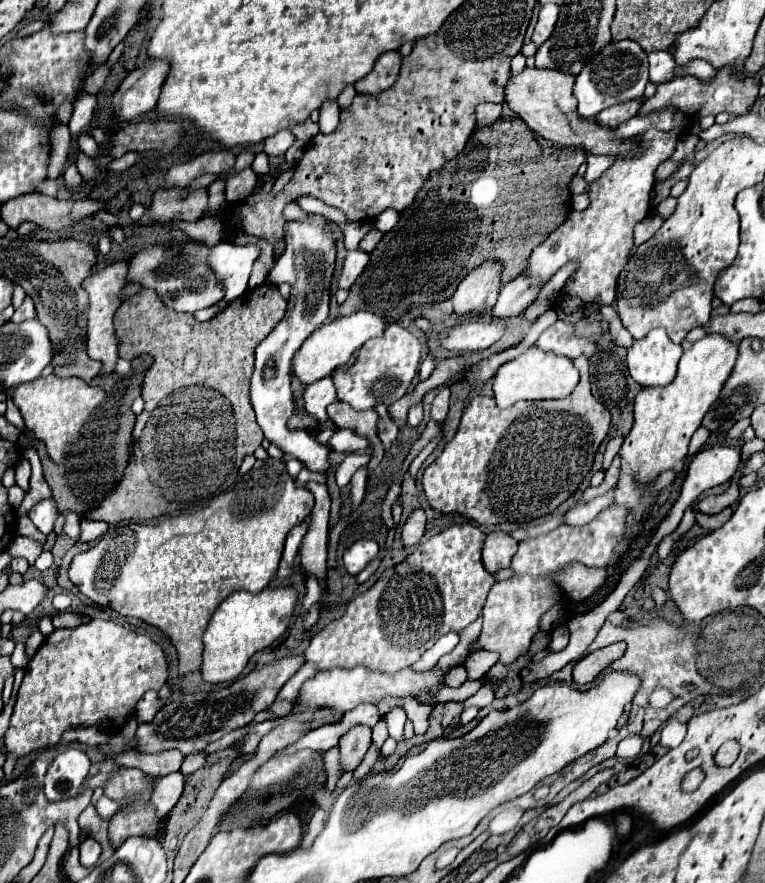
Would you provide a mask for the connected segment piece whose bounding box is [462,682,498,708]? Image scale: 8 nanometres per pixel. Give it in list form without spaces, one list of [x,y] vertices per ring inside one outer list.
[[[488,682],[488,684],[482,686],[482,688],[472,696],[472,698],[468,698],[468,700],[462,702],[462,704],[464,704],[464,708],[468,708],[468,706],[484,708],[484,706],[488,706],[488,704],[494,700],[496,690],[498,690],[498,684],[496,684],[496,682]]]

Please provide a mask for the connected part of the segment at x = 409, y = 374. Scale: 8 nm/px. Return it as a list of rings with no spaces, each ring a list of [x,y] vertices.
[[[400,324],[388,326],[384,336],[368,340],[360,350],[356,350],[356,354],[352,354],[344,366],[338,366],[332,372],[338,400],[350,404],[358,412],[374,408],[380,402],[390,406],[392,402],[400,400],[418,372],[420,350],[422,344],[414,334],[410,334]]]

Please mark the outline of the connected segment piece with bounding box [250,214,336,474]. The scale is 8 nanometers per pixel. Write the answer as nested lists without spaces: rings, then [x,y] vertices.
[[[308,214],[304,222],[286,222],[284,224],[284,238],[286,238],[286,250],[278,258],[276,266],[268,274],[268,282],[282,284],[288,282],[292,286],[290,290],[290,302],[294,302],[296,308],[288,308],[284,318],[274,326],[274,330],[258,344],[256,348],[256,370],[252,376],[252,406],[258,418],[260,428],[264,430],[264,436],[280,446],[284,454],[292,454],[304,466],[312,472],[326,474],[330,468],[328,462],[328,446],[320,444],[310,432],[306,430],[290,430],[288,420],[292,418],[296,406],[294,406],[294,394],[290,388],[290,360],[294,352],[302,346],[302,342],[318,330],[324,320],[330,314],[330,286],[332,276],[336,268],[336,240],[332,236],[332,230],[328,226],[328,218],[322,214]]]

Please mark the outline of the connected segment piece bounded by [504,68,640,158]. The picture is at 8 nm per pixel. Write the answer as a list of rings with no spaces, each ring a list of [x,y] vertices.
[[[524,68],[520,74],[510,76],[504,86],[504,100],[520,116],[532,132],[550,140],[558,146],[582,148],[588,154],[612,154],[622,158],[632,158],[640,150],[640,138],[620,138],[608,126],[598,124],[594,118],[584,120],[576,112],[576,98],[572,94],[574,76],[562,74],[556,70],[538,70],[538,68]]]

